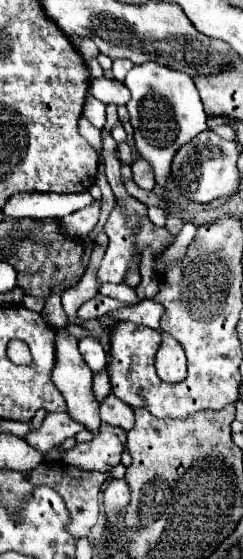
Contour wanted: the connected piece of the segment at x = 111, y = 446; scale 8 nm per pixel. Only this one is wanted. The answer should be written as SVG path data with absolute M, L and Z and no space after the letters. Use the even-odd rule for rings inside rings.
M101 431L89 443L77 443L71 451L67 451L65 463L85 471L99 471L109 475L111 469L121 463L123 451L125 445L119 441L117 435Z

